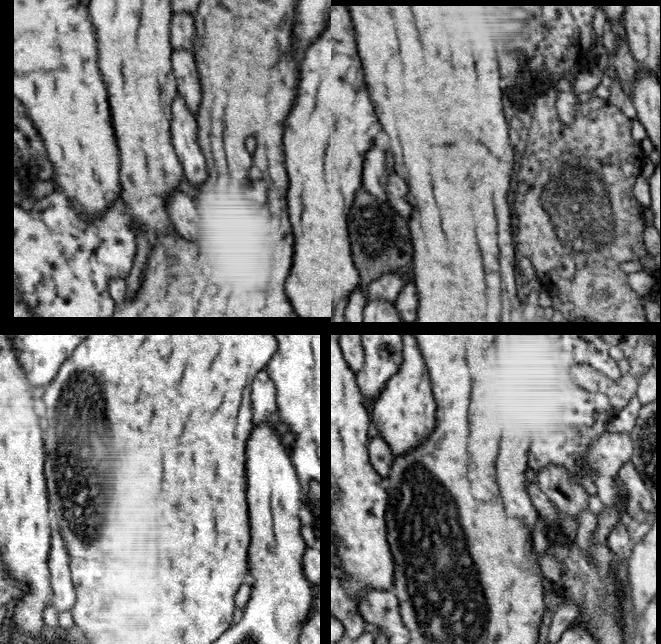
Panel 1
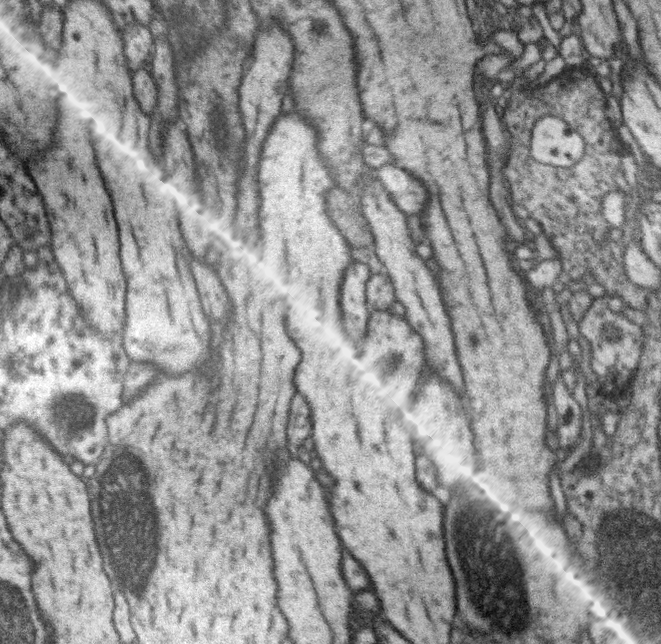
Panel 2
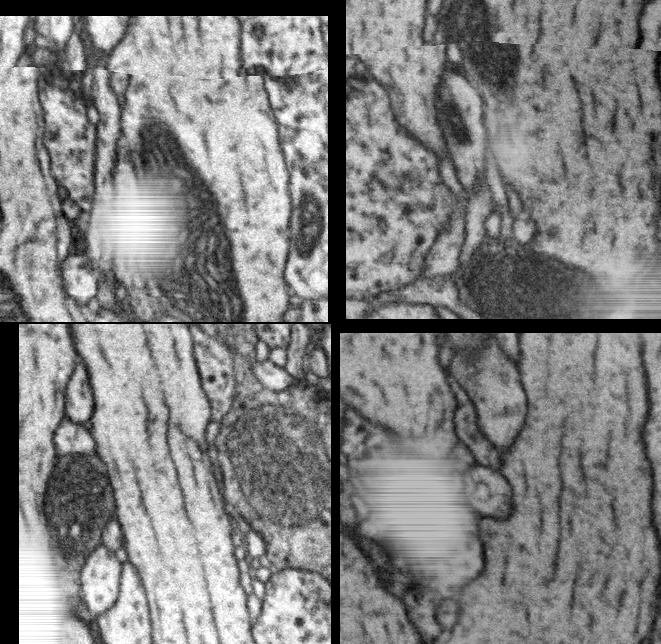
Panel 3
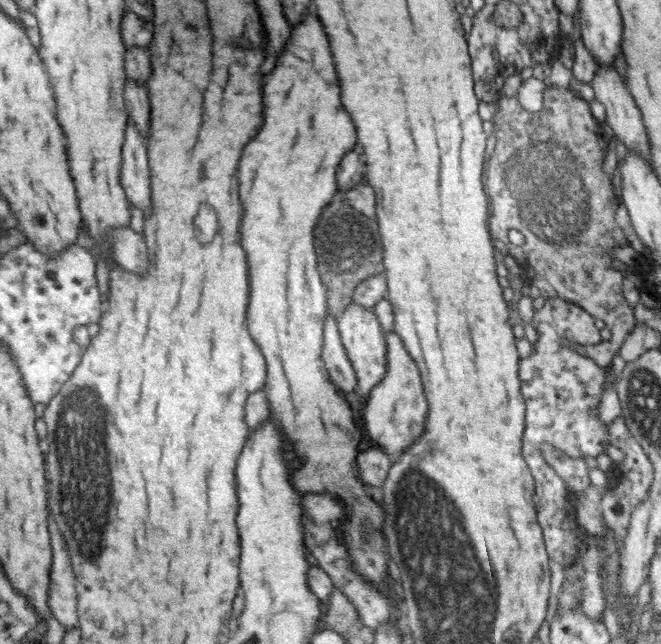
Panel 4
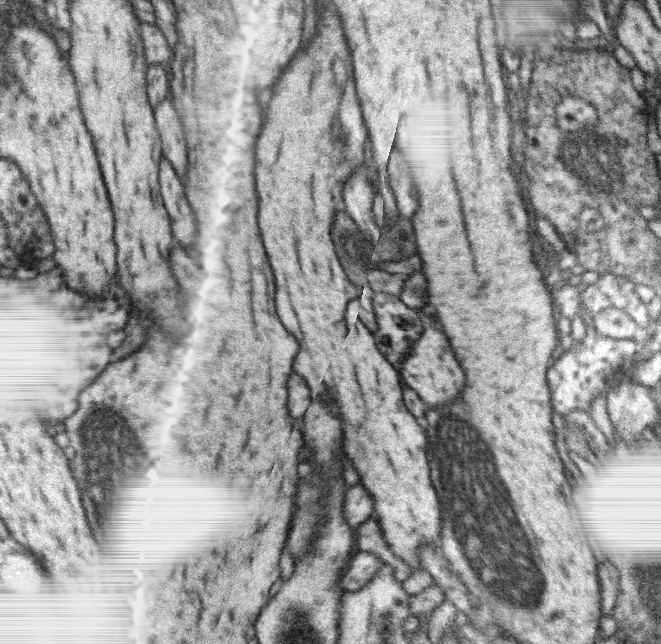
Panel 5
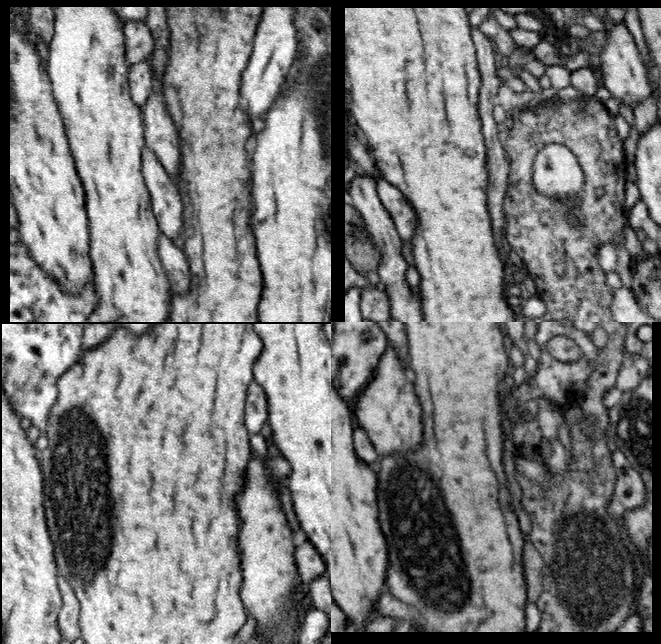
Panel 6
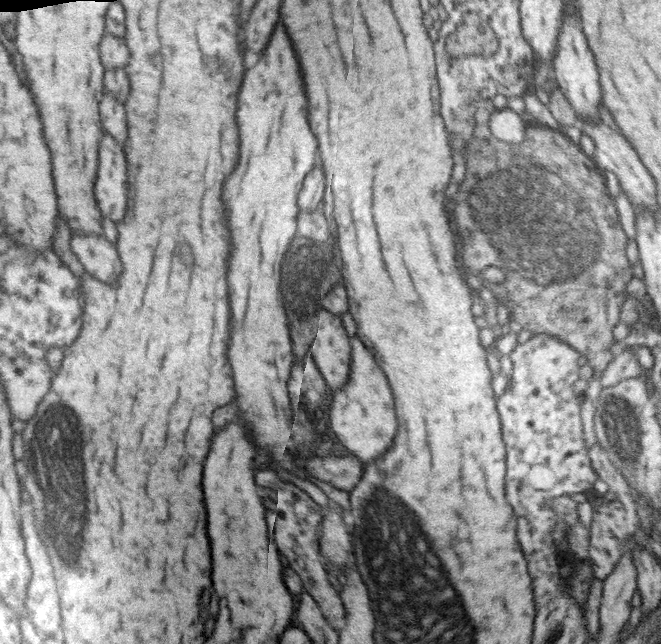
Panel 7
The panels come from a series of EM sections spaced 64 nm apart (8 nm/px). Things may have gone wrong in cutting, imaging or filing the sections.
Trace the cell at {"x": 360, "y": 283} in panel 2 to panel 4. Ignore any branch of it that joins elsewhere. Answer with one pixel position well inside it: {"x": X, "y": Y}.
{"x": 337, "y": 358}

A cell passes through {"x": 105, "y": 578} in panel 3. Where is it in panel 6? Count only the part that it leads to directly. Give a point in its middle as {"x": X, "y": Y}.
{"x": 360, "y": 342}

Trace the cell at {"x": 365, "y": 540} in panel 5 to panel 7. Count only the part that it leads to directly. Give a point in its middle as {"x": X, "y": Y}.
{"x": 311, "y": 619}

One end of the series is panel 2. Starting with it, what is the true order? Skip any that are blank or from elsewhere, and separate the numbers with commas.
2, 6, 5, 1, 4, 7, 3

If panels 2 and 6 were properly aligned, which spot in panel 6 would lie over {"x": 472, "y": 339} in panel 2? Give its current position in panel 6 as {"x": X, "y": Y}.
{"x": 431, "y": 344}

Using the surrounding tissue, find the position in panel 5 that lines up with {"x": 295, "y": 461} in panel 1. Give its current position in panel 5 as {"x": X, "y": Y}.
{"x": 342, "y": 411}

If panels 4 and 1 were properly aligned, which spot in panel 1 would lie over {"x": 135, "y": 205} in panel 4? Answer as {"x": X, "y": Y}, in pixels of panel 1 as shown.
{"x": 180, "y": 161}

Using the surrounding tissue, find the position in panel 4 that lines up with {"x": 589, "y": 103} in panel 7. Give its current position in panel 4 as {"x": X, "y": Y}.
{"x": 609, "y": 68}

